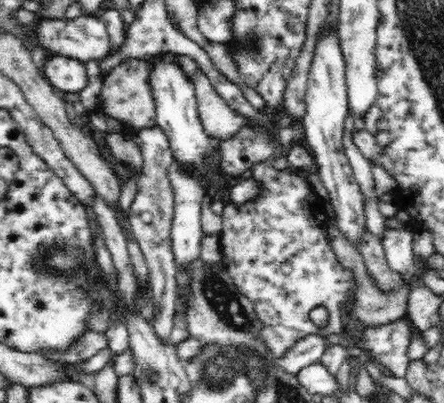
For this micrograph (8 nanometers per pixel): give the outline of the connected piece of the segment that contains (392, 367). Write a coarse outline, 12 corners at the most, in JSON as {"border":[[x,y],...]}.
{"border":[[401,318],[364,326],[357,344],[403,378],[412,328]]}

